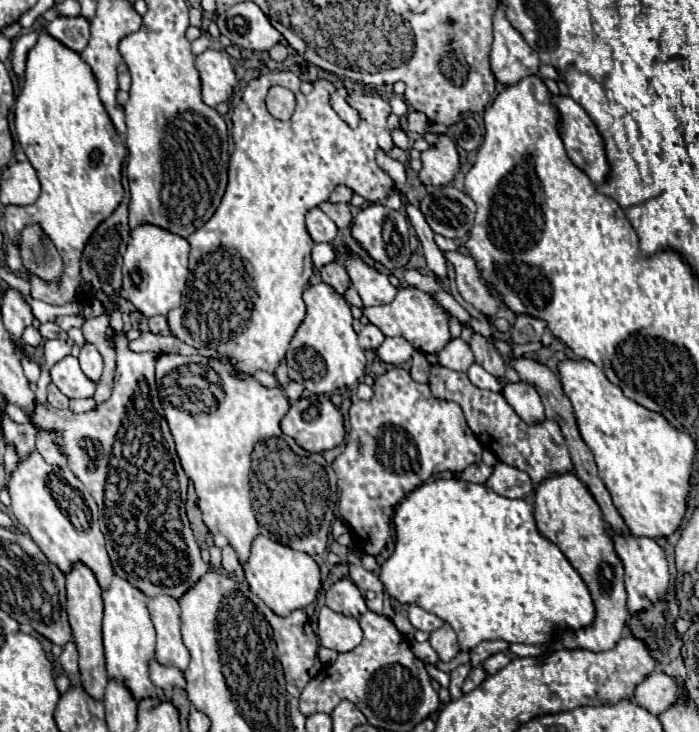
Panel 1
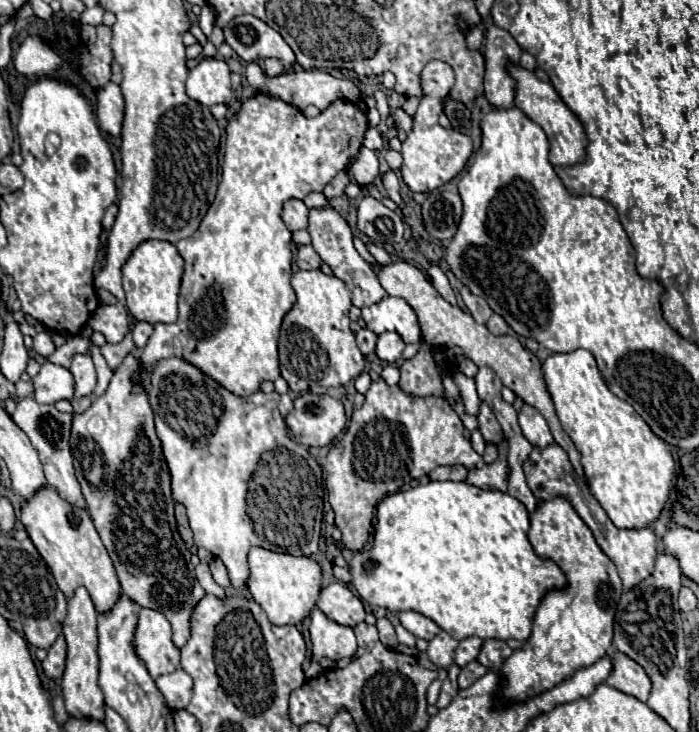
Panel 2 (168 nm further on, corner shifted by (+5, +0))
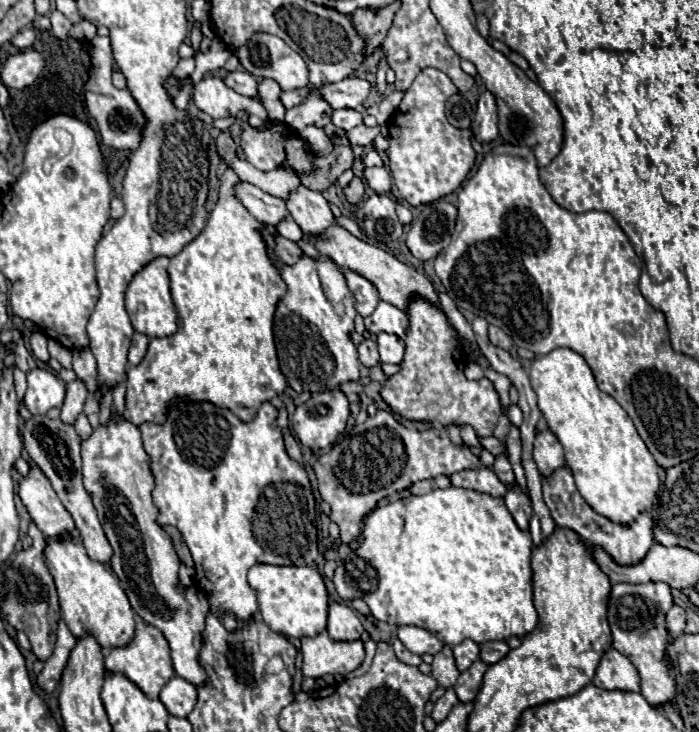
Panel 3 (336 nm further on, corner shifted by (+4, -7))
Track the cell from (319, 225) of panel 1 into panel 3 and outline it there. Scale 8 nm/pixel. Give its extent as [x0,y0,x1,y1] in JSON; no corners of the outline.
[234,182,288,226]

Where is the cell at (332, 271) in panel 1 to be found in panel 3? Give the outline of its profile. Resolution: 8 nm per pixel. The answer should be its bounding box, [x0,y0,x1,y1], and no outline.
[274,234,302,264]

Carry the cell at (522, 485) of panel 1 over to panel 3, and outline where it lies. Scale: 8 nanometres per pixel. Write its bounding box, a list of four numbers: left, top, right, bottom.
[450,468,506,496]

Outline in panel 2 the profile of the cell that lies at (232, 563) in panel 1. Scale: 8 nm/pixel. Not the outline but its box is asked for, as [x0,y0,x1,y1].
[209,559,231,589]

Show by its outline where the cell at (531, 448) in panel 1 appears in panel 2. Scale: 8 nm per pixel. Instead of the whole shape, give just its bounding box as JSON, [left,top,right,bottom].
[523,443,657,591]

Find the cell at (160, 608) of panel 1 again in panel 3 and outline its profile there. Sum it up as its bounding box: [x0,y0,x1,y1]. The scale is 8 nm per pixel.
[104,622,174,700]

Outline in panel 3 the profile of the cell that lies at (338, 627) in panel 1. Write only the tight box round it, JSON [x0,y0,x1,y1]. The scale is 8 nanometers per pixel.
[302,632,364,678]

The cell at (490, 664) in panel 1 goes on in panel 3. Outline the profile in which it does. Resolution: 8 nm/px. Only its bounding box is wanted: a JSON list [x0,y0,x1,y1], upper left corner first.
[480,640,510,664]

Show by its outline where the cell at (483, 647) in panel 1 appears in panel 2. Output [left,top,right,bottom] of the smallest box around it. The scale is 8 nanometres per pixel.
[455,637,483,667]

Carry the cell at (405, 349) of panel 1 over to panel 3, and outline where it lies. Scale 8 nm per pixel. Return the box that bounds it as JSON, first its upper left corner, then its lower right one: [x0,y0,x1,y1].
[376,332,404,364]

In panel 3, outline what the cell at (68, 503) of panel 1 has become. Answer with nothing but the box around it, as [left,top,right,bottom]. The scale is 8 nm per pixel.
[44,538,136,648]

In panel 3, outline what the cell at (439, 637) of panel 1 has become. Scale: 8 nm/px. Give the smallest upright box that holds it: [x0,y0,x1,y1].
[432,646,460,688]

